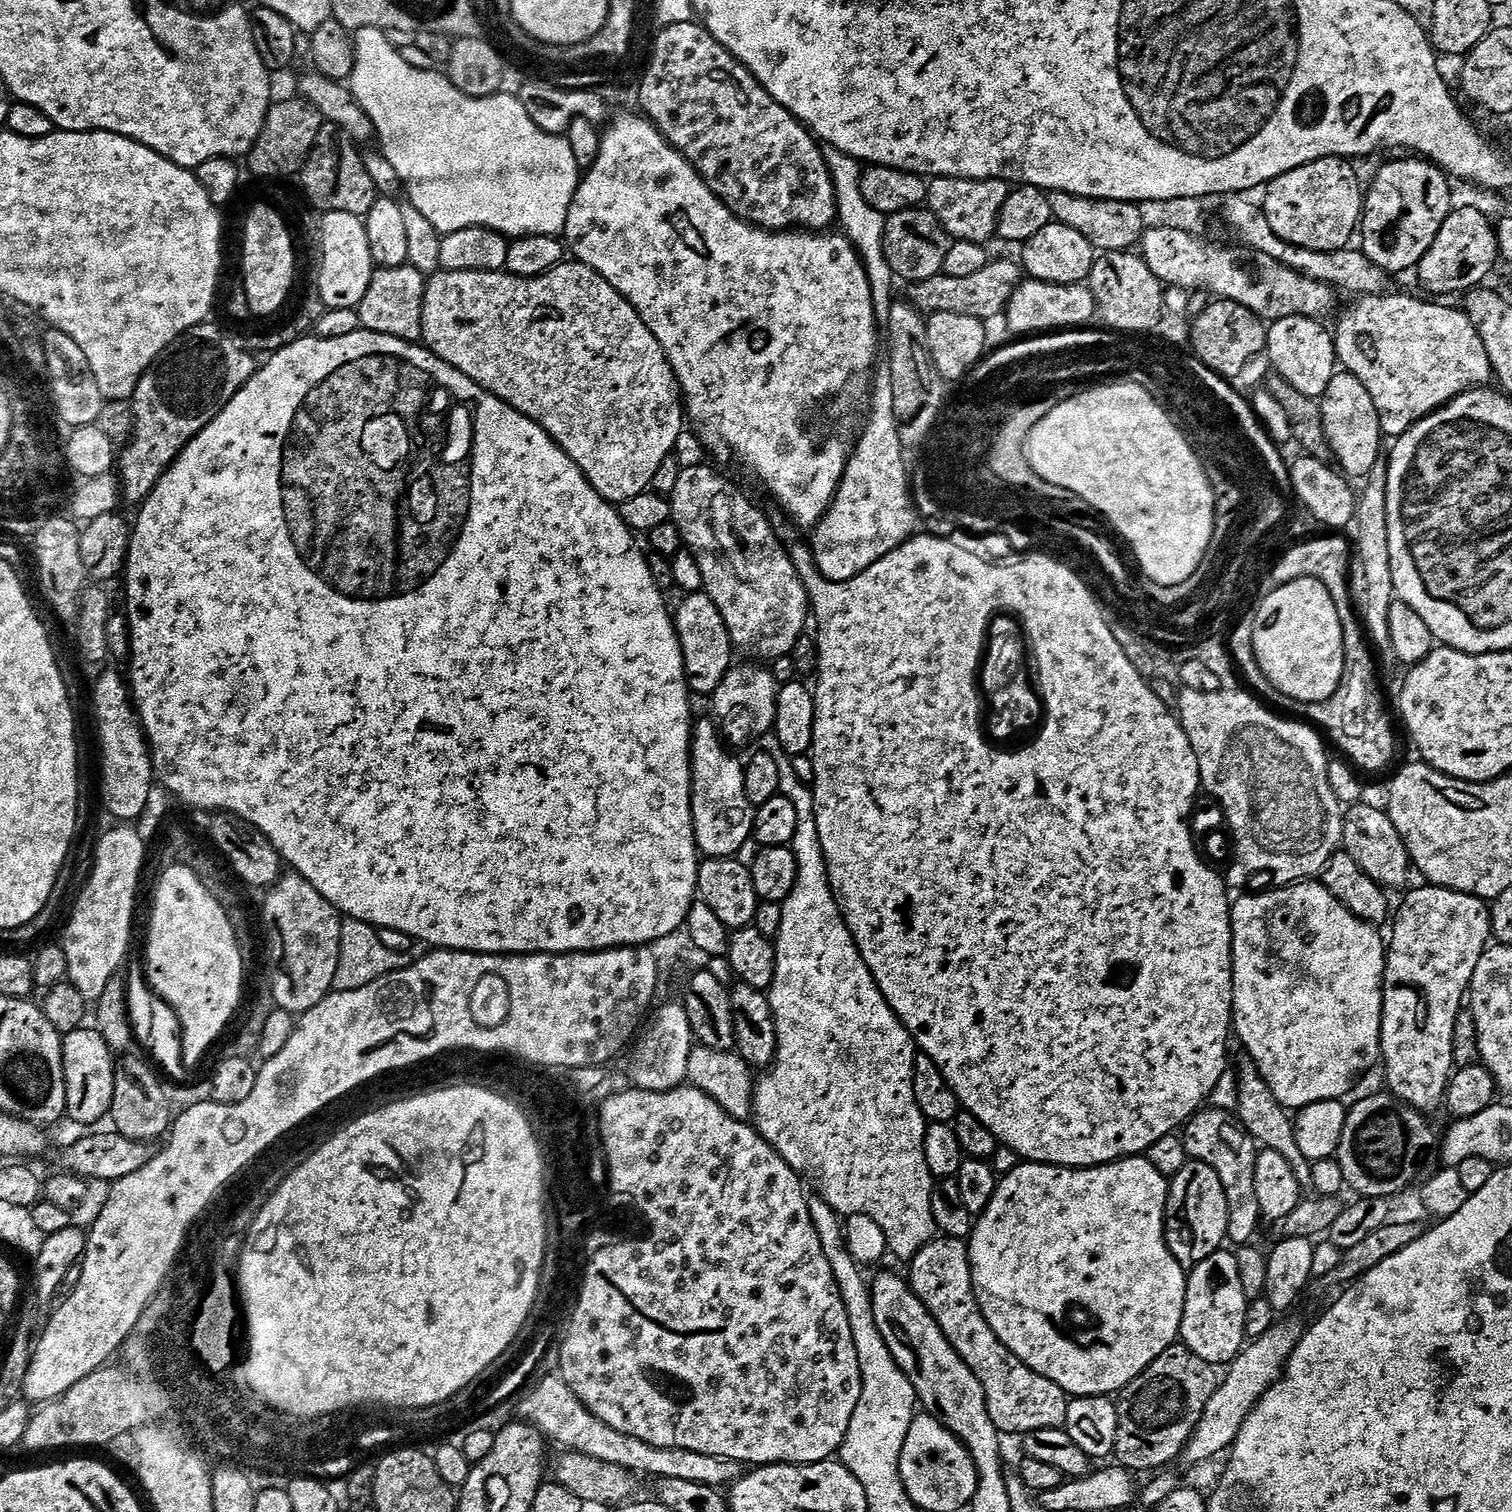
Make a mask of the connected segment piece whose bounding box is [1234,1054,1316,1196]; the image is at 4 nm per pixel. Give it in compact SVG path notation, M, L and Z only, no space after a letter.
M1244 1054L1241 1057L1238 1066L1235 1065L1234 1068L1237 1080L1237 1106L1234 1112L1237 1120L1263 1149L1272 1149L1275 1153L1282 1154L1282 1158L1294 1170L1301 1193L1315 1195L1311 1161L1298 1148L1295 1123L1289 1111L1278 1102L1251 1056Z

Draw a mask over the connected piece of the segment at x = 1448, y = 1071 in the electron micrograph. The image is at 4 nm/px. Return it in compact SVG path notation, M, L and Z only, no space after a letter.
M1423 887L1414 889L1401 902L1400 913L1392 924L1392 940L1390 936L1386 944L1380 1050L1382 1069L1388 1075L1388 1084L1392 1087L1389 1088L1391 1095L1403 1100L1411 1108L1429 1110L1428 1108L1441 1107L1444 1093L1448 1091L1448 1078L1454 1071L1454 1022L1465 1003L1475 967L1493 935L1489 901L1449 888Z

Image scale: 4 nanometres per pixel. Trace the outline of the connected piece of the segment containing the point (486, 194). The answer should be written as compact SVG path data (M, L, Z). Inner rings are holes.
M357 28L354 32L356 65L350 77L350 87L353 96L366 110L374 129L375 139L380 139L378 145L379 151L394 166L398 178L403 184L403 191L406 193L406 200L417 208L434 226L434 230L443 234L453 232L454 230L466 230L467 228L489 228L495 232L501 232L502 235L509 238L519 238L522 236L554 236L559 237L566 226L566 214L570 210L570 202L576 193L576 187L580 185L582 170L574 158L574 150L570 150L570 142L563 135L555 136L546 134L526 114L526 109L522 107L519 95L512 94L507 96L507 91L501 90L494 96L486 98L470 98L462 94L448 81L447 75L440 76L433 70L415 68L409 63L404 62L400 57L397 45L392 45L389 33L381 32L378 28Z

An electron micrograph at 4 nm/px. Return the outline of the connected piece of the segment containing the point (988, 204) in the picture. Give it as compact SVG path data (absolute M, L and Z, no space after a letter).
M937 176L929 183L926 206L936 215L938 222L942 222L942 226L948 231L953 241L965 240L974 244L987 245L988 239L996 236L998 214L1002 210L1002 202L1006 202L1009 191L1010 185L1004 180L967 180Z

